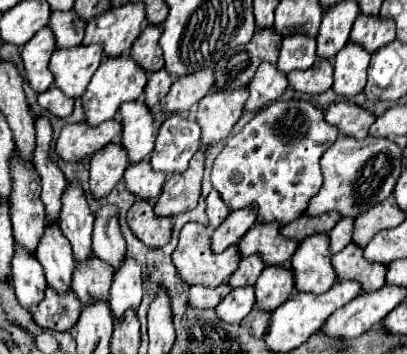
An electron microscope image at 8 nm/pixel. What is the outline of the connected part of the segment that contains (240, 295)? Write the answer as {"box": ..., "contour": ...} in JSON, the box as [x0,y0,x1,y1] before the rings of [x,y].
{"box":[216,287,254,323],"contour":[[[242,287],[242,289],[232,289],[216,307],[216,315],[224,323],[238,323],[242,321],[254,307],[254,289],[252,287]]]}

